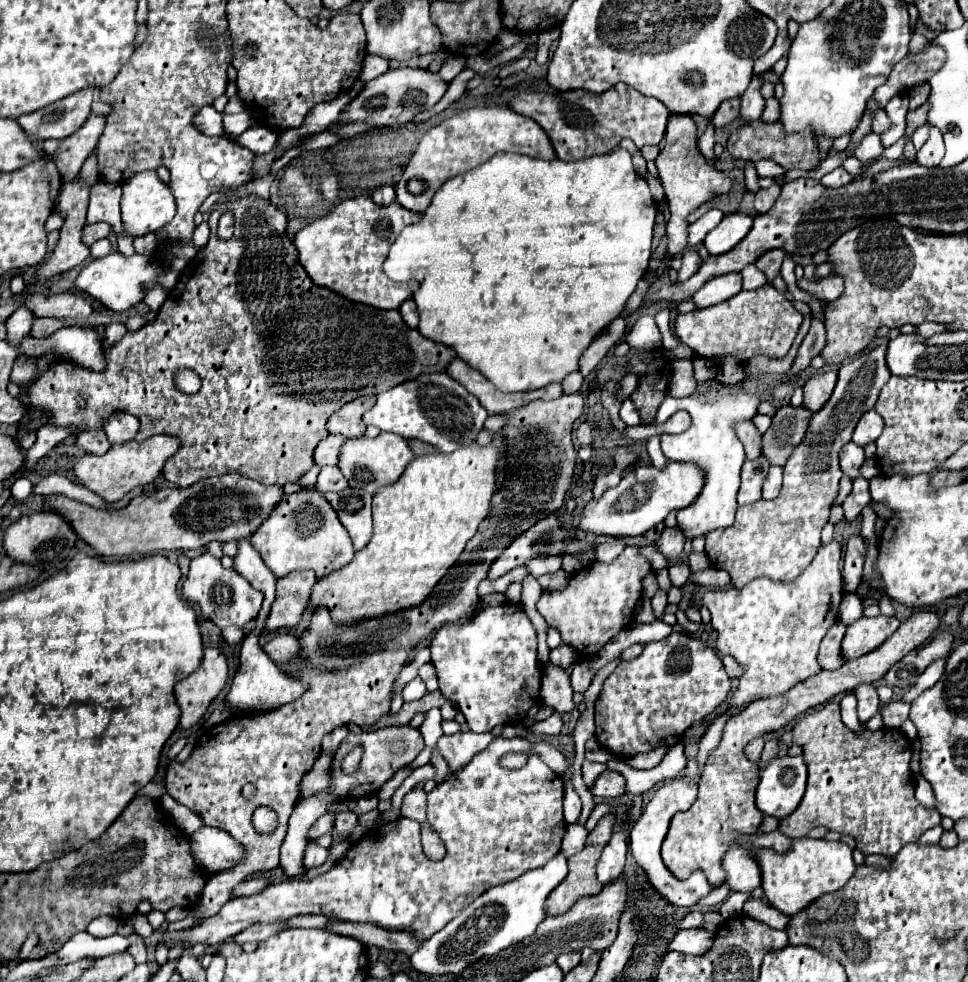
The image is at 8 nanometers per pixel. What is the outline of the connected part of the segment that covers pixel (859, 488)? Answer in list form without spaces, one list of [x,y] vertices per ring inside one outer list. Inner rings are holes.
[[[856,478],[852,482],[852,492],[848,494],[848,498],[844,500],[842,508],[844,508],[844,518],[846,520],[854,520],[862,508],[870,504],[870,490],[868,490],[868,480],[866,478]]]

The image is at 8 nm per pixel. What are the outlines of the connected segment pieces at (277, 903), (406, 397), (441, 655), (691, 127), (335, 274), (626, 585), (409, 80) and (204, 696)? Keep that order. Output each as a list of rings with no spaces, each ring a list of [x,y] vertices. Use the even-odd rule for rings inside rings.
[[[496,736],[486,750],[478,752],[466,766],[450,774],[442,784],[438,784],[432,792],[428,792],[426,822],[442,838],[446,846],[446,856],[440,862],[428,860],[426,854],[422,852],[422,842],[420,842],[422,824],[412,818],[400,816],[398,820],[386,822],[366,832],[356,844],[350,846],[346,856],[338,860],[328,872],[308,882],[286,880],[280,884],[268,884],[266,890],[256,896],[232,898],[220,908],[218,914],[204,918],[200,924],[192,928],[184,928],[174,934],[170,934],[168,930],[160,932],[158,944],[164,944],[168,948],[174,948],[178,944],[184,948],[196,944],[208,944],[208,948],[216,948],[226,938],[242,932],[244,928],[256,922],[268,924],[276,920],[288,920],[300,914],[326,914],[326,916],[336,916],[344,922],[368,922],[388,930],[410,930],[420,940],[428,940],[490,886],[510,882],[532,868],[540,868],[540,864],[546,864],[552,856],[556,856],[556,852],[560,852],[560,842],[566,830],[566,822],[562,816],[562,796],[564,796],[562,780],[536,754],[528,754],[528,762],[518,770],[502,768],[500,760],[510,752],[530,752],[528,738]]]
[[[446,372],[420,374],[414,380],[402,382],[376,396],[376,404],[362,416],[364,424],[378,426],[380,430],[394,432],[402,438],[418,438],[440,452],[454,452],[476,440],[484,426],[488,412],[480,406],[476,396],[468,394],[462,384],[452,380]]]
[[[502,604],[478,608],[466,622],[448,622],[444,624],[430,642],[432,664],[438,674],[440,692],[458,706],[466,716],[466,722],[472,732],[492,732],[496,724],[506,724],[514,718],[524,716],[536,702],[540,692],[540,672],[542,666],[536,660],[536,630],[522,606]]]
[[[672,114],[666,130],[666,142],[656,158],[658,176],[664,186],[666,202],[670,206],[670,220],[666,224],[666,242],[668,242],[668,254],[680,256],[688,246],[688,216],[694,212],[700,204],[706,200],[726,194],[732,188],[732,180],[718,172],[710,162],[704,160],[696,146],[696,124],[690,116],[684,114]]]
[[[360,196],[340,202],[328,216],[302,228],[294,236],[294,246],[298,250],[300,264],[314,284],[318,282],[332,288],[334,292],[348,296],[352,302],[362,302],[376,308],[398,308],[414,294],[418,282],[392,282],[384,274],[382,262],[400,230],[418,220],[420,214],[402,208],[398,202],[378,206],[368,196]]]
[[[626,546],[614,562],[594,562],[590,564],[590,570],[570,576],[564,590],[544,590],[536,608],[548,626],[560,632],[562,642],[572,646],[580,656],[590,656],[632,622],[632,610],[642,596],[642,578],[648,572],[650,562],[640,556],[636,546]]]
[[[408,66],[392,68],[386,74],[368,82],[364,86],[364,90],[354,100],[348,102],[348,106],[344,108],[344,118],[346,118],[346,124],[368,122],[374,128],[406,124],[406,122],[414,120],[420,112],[436,106],[440,102],[440,98],[444,96],[446,88],[448,88],[448,82],[444,82],[442,78],[438,78],[436,74],[432,74],[428,70],[408,68]]]
[[[206,648],[200,666],[174,686],[180,706],[180,728],[192,728],[228,680],[228,664],[218,648]]]

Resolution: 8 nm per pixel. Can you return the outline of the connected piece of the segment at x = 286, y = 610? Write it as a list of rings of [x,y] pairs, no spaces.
[[[300,570],[288,576],[282,576],[278,580],[276,600],[266,620],[266,630],[296,626],[304,610],[308,608],[314,582],[316,582],[316,576],[312,570]]]

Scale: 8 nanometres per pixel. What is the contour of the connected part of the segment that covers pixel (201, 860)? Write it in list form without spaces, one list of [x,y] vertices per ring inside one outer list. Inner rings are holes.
[[[202,826],[198,832],[190,836],[192,858],[206,872],[216,872],[216,868],[228,868],[236,856],[240,856],[242,848],[232,840],[228,832],[220,828]]]

